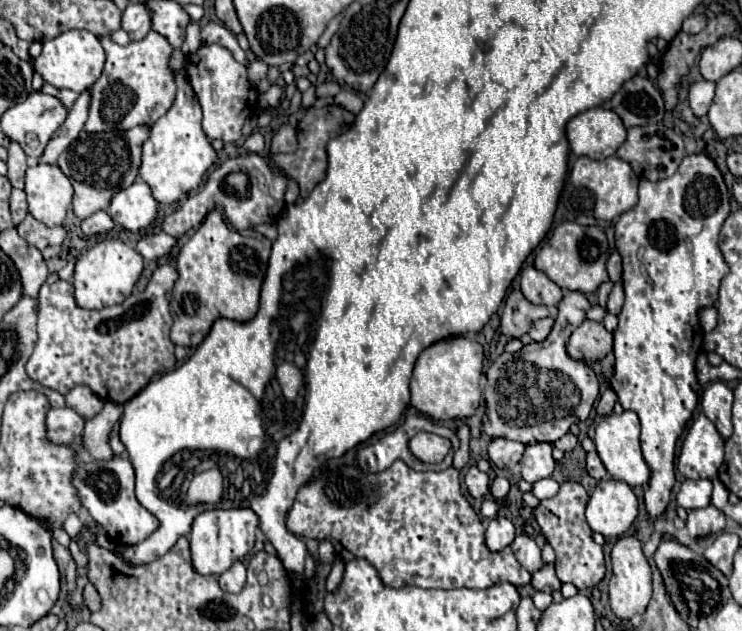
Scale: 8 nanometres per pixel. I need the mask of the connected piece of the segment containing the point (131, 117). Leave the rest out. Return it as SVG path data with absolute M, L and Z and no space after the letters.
M155 30L143 40L127 46L115 44L111 38L101 38L105 50L103 74L89 86L91 106L85 122L85 132L129 130L135 126L151 128L175 102L175 80L167 68L167 60L173 52L169 42Z

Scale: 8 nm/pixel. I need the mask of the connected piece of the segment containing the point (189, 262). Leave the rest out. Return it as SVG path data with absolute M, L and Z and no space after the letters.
M213 210L177 256L179 278L171 296L173 344L195 350L219 316L239 322L251 320L259 308L259 290L269 254L271 240L241 236L225 224L221 212Z

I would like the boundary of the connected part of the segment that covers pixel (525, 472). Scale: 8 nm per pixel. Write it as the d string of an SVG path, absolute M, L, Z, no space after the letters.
M541 442L541 444L531 444L525 448L525 454L521 458L521 476L533 484L541 478L549 478L555 468L555 460L551 456L553 444Z

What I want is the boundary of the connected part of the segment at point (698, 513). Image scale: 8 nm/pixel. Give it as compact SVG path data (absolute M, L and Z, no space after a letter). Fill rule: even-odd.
M709 504L707 508L691 510L687 516L687 530L693 540L705 538L709 534L719 534L723 532L723 528L725 528L725 514L717 510L713 504Z

